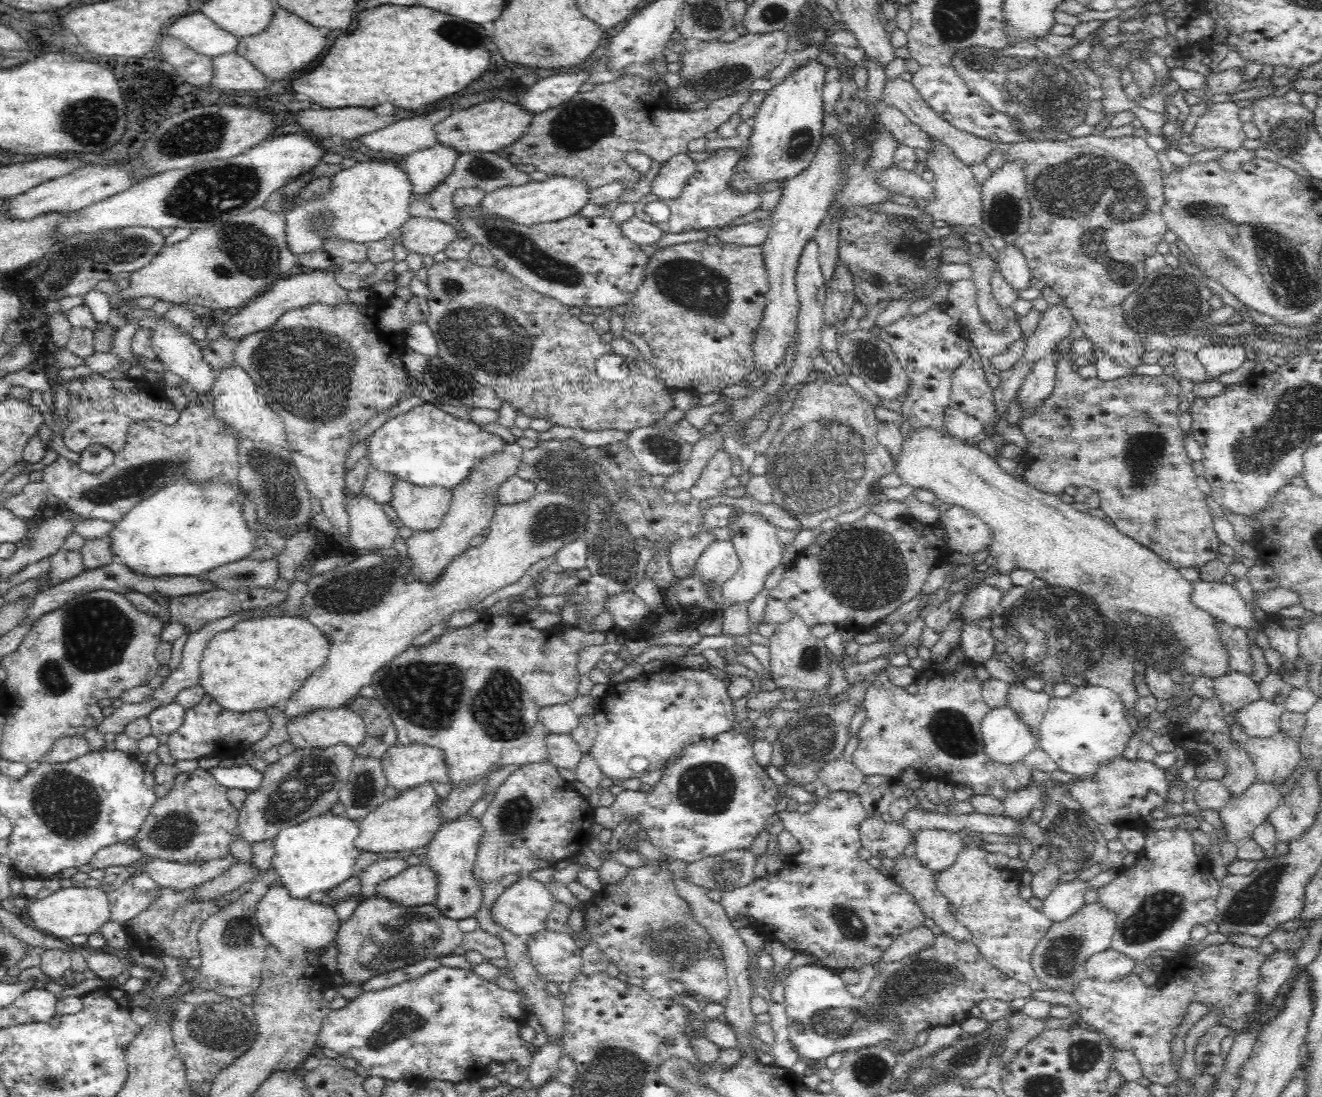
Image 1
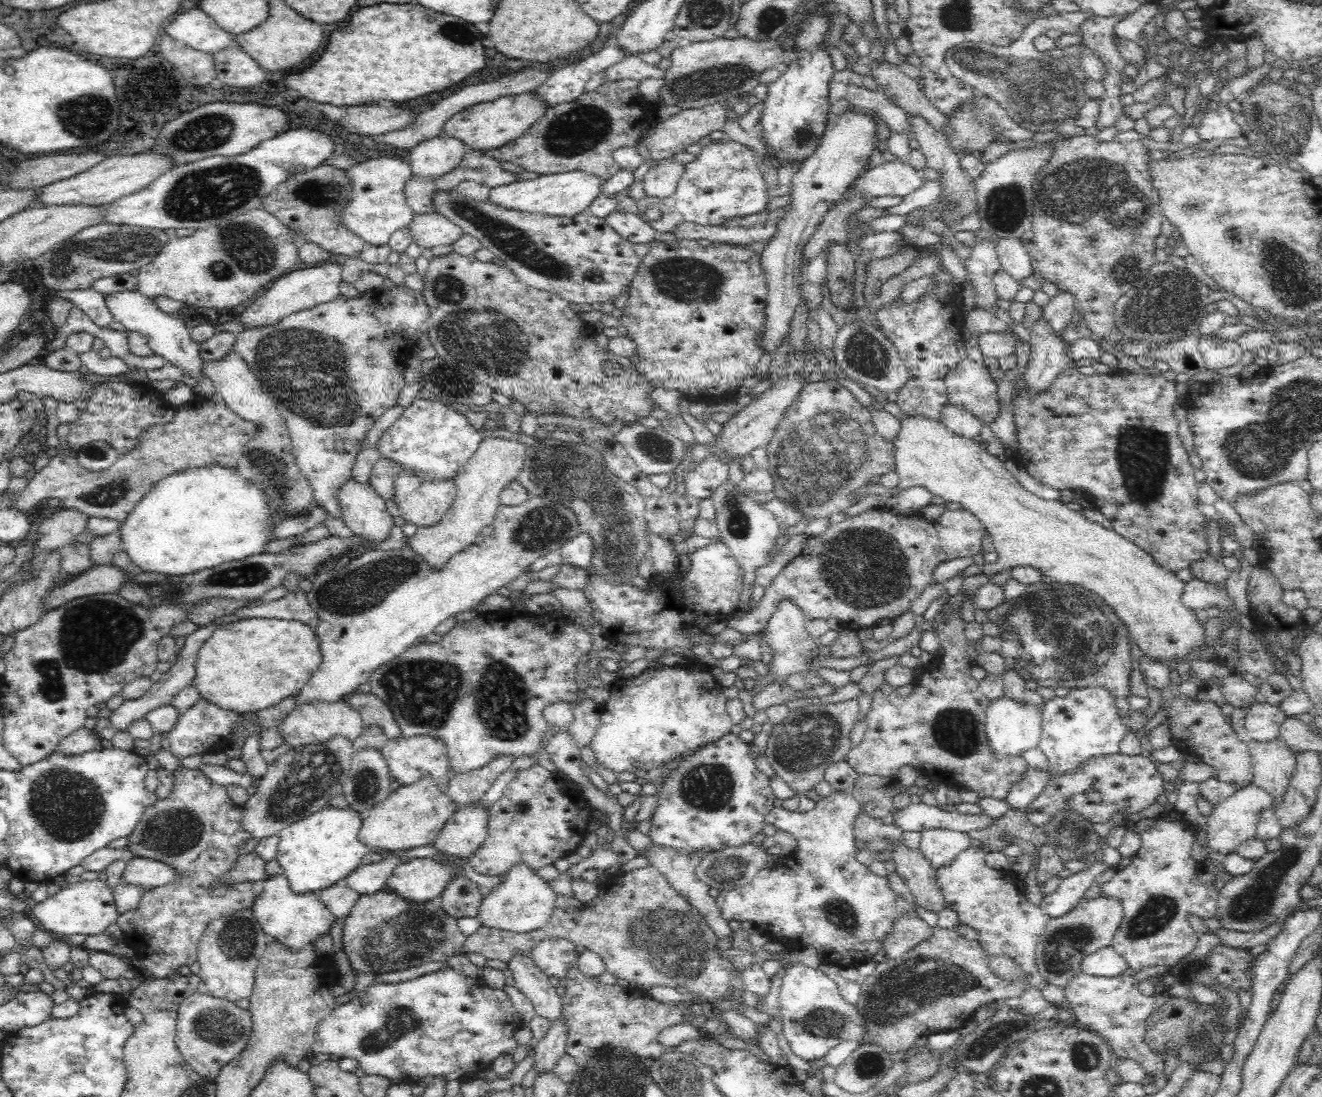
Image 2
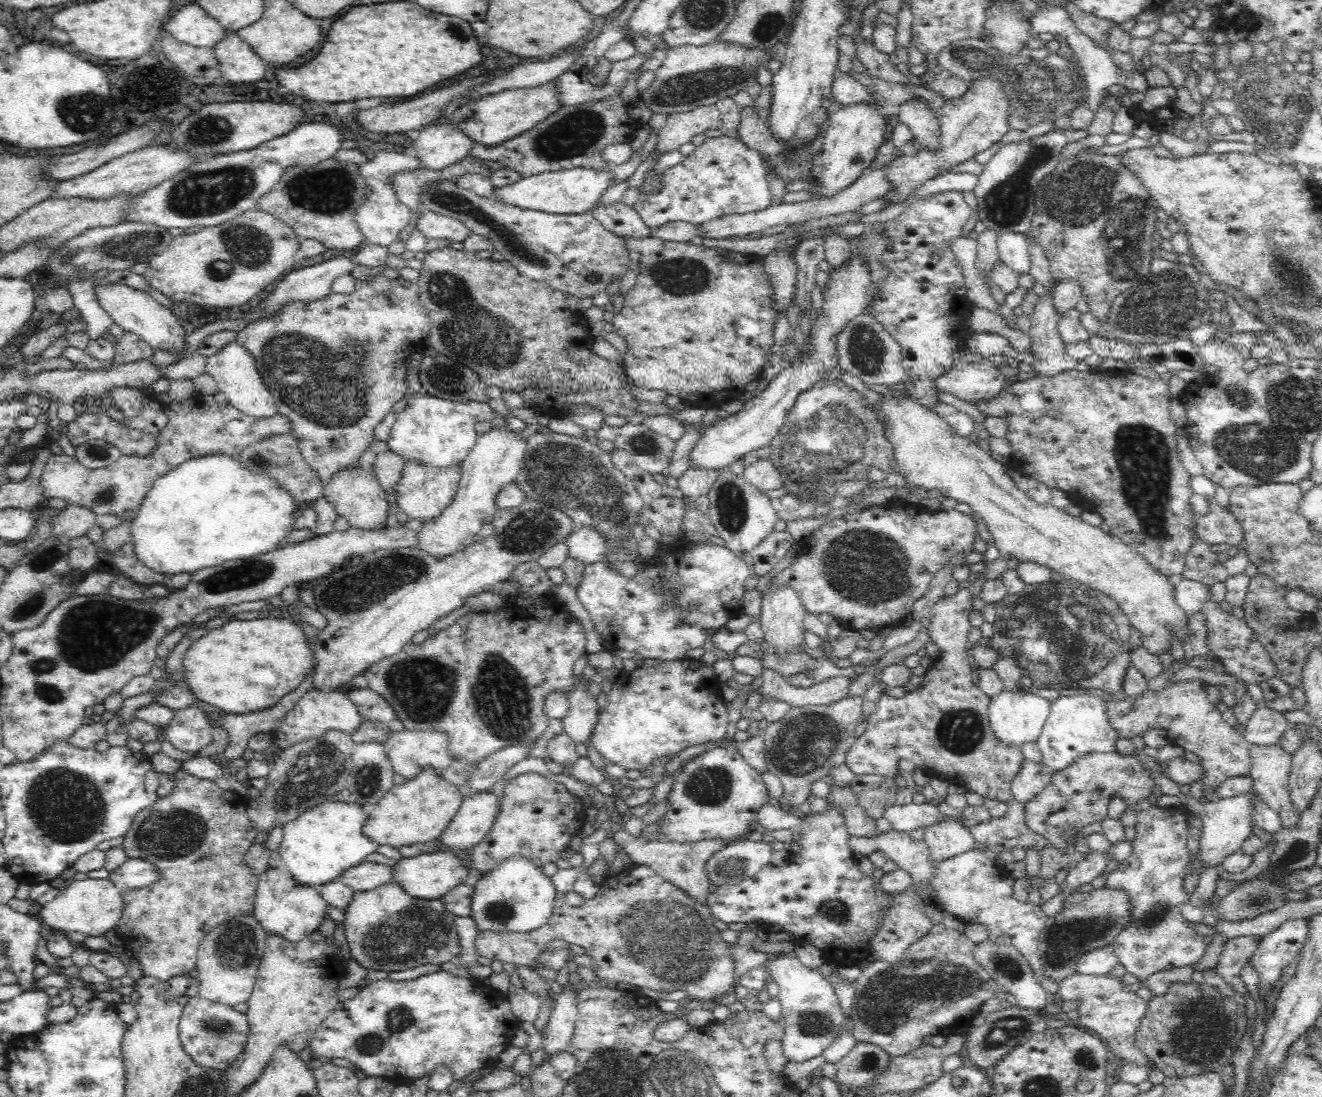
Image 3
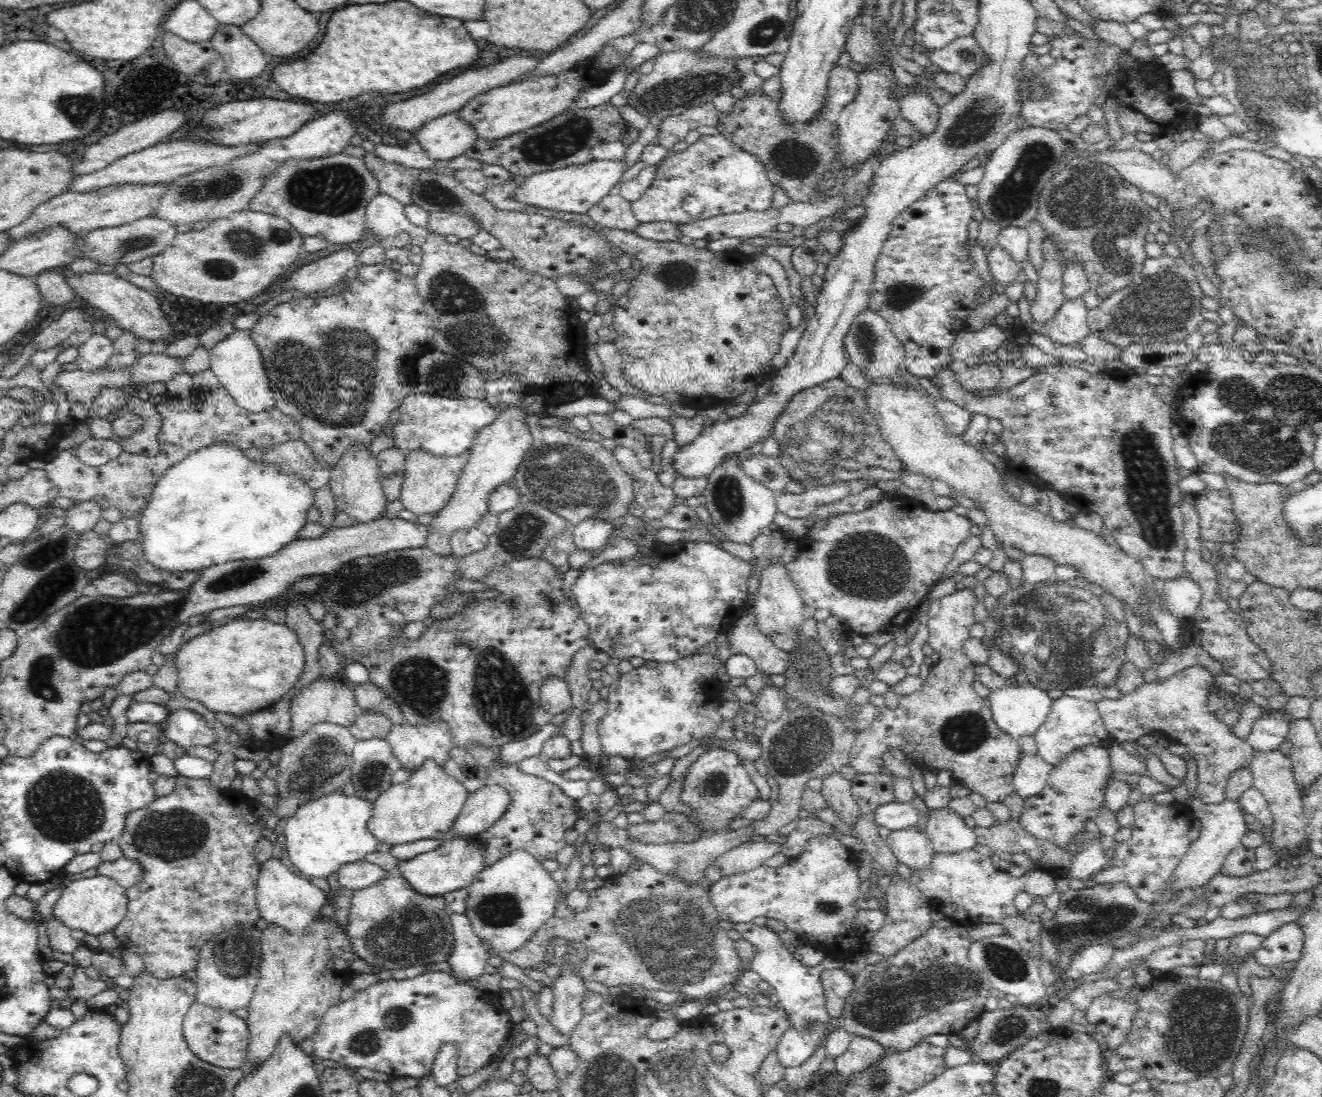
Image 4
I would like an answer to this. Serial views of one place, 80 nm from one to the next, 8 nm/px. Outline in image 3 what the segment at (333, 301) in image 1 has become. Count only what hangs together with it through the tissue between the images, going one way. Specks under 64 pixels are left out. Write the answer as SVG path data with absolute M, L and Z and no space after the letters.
M336 256L320 263L295 268L278 280L264 295L259 304L266 309L264 317L278 313L292 300L320 300L331 293L334 280L352 270L356 261L346 256Z

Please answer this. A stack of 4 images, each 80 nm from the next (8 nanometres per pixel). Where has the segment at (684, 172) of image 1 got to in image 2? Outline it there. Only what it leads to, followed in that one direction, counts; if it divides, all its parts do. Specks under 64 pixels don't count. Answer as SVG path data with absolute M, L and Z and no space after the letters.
M672 159L652 160L644 176L644 193L652 198L669 198L677 188L678 178L685 170L684 164Z

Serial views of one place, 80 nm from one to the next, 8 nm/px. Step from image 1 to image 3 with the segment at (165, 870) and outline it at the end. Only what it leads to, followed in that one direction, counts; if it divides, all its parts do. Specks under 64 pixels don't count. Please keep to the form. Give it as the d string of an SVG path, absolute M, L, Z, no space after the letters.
M126 858L118 868L108 870L108 878L115 884L122 884L126 888L140 889L150 886L158 880L158 871L154 865L135 858Z

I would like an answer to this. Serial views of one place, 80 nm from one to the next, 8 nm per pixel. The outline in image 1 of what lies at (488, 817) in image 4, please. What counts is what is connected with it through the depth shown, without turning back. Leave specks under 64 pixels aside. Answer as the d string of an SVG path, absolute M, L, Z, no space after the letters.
M468 812L458 814L454 820L442 824L426 846L426 863L437 874L438 890L434 905L452 920L474 917L482 904L483 892L473 875L474 860L483 836L483 828L478 820L479 817Z

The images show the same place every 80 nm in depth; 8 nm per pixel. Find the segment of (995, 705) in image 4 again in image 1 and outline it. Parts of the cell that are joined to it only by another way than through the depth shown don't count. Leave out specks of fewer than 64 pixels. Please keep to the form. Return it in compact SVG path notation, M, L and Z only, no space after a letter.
M1007 705L991 709L981 730L987 756L998 763L1021 762L1039 745L1036 733Z

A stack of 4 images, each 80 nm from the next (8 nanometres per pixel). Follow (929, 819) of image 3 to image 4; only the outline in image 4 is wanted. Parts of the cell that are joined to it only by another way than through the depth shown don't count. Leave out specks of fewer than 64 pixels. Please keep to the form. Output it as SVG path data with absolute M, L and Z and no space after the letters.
M897 801L880 806L873 811L871 816L876 825L884 826L884 828L889 828L892 831L904 830L908 826L914 826L920 818L918 810L910 803Z

